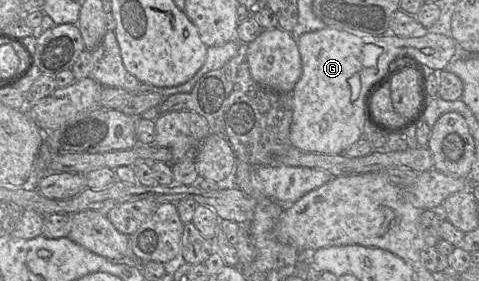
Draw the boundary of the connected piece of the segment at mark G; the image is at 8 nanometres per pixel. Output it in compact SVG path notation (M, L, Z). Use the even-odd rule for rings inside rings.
M326 26L322 30L308 32L299 37L298 47L303 72L294 89L294 117L290 141L296 149L318 154L341 154L365 134L365 128L368 126L368 95L375 85L390 74L400 59L413 58L423 63L428 72L440 72L458 55L463 54L450 35L426 30L418 37L400 37L392 33L372 36Z

